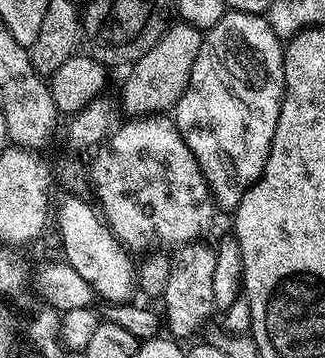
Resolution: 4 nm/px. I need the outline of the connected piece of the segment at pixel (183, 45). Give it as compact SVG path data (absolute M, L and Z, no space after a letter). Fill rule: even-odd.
M172 23L167 26L163 37L141 59L130 66L127 82L123 85L123 109L132 118L163 115L174 110L189 83L197 51L201 51L204 34L186 23ZM179 24L179 25L178 25Z

